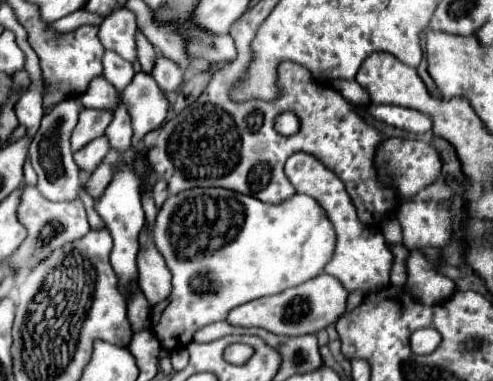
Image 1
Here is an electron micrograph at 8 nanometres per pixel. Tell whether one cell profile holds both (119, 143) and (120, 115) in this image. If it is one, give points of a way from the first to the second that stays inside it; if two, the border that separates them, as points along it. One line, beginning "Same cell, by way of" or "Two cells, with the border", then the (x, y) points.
Same cell, by way of (118, 143)

